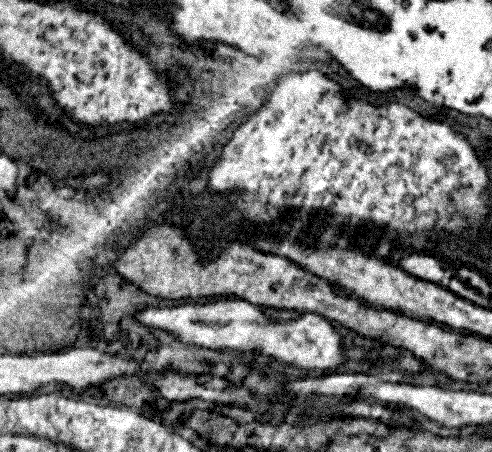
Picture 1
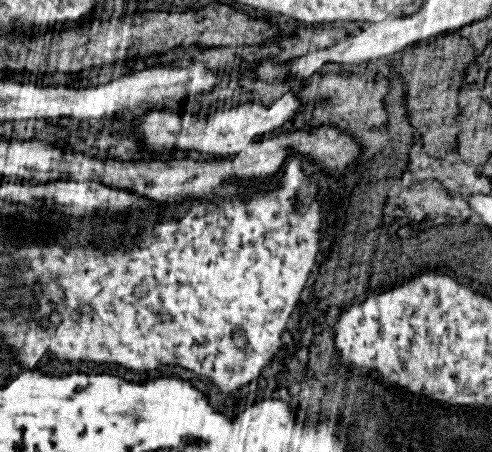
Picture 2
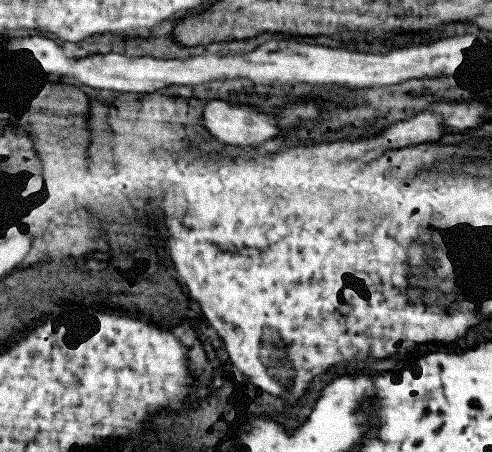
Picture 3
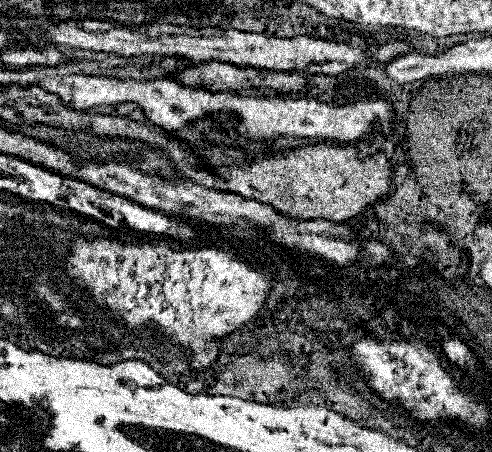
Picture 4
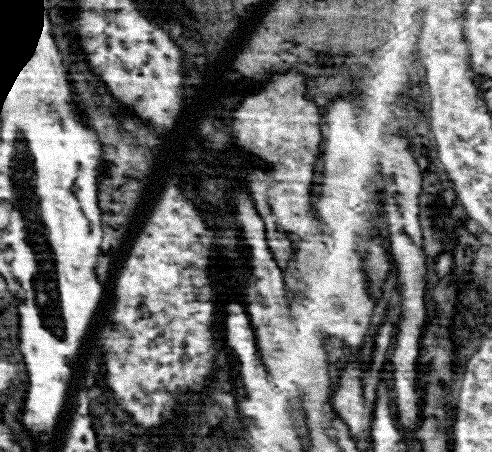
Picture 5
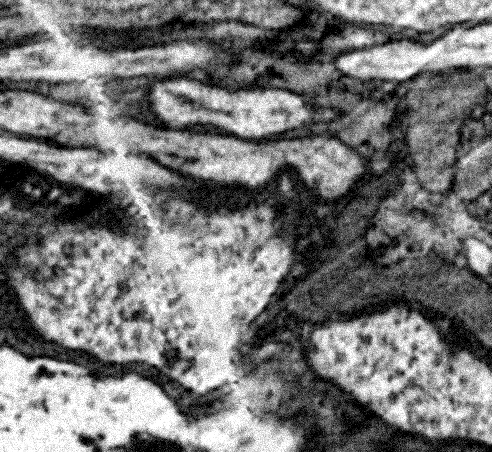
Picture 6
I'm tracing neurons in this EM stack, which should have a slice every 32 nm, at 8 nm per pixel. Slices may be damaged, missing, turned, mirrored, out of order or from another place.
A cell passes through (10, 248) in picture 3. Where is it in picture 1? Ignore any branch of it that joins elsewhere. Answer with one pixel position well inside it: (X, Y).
(2, 171)

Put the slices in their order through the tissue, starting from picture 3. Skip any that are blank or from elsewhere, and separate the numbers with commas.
3, 2, 6, 1, 5, 4

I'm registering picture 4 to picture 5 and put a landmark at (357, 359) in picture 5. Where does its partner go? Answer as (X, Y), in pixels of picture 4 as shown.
(124, 89)

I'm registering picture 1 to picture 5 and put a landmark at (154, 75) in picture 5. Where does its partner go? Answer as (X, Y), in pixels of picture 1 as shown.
(104, 90)

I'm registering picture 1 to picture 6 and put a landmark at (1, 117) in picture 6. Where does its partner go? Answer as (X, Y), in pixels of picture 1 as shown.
(491, 355)

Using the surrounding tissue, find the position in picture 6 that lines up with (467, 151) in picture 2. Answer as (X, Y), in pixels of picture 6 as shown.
(461, 188)

